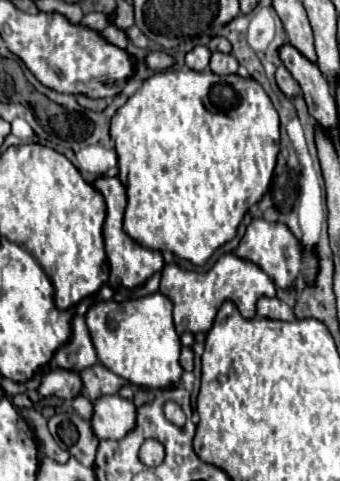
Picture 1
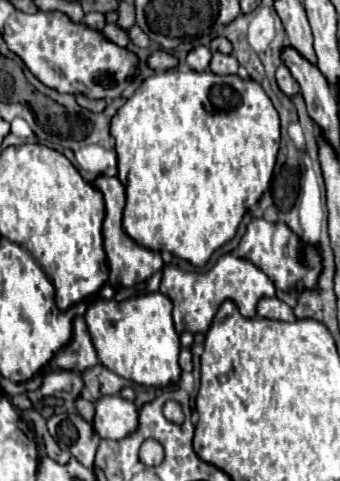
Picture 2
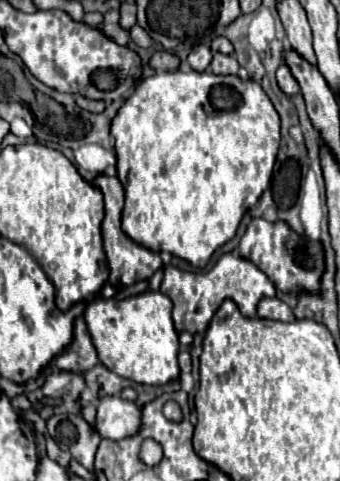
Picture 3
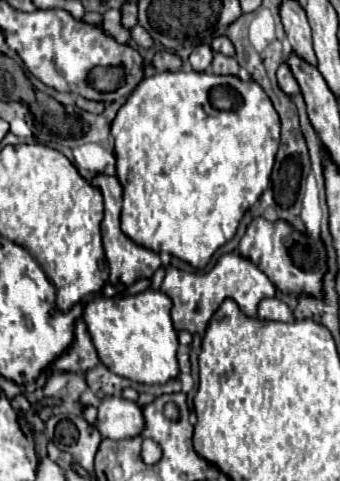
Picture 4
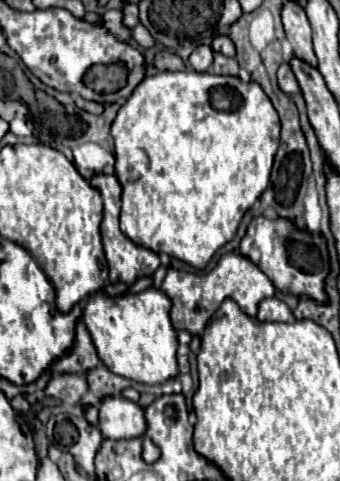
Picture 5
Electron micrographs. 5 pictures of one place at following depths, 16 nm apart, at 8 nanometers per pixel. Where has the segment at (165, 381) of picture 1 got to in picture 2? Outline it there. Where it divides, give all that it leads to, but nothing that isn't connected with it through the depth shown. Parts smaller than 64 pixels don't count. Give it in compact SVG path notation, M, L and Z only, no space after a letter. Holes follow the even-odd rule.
M146 292L128 300L96 300L88 306L84 320L96 344L98 360L114 374L144 386L164 386L180 380L180 340L172 324L172 302L162 292Z

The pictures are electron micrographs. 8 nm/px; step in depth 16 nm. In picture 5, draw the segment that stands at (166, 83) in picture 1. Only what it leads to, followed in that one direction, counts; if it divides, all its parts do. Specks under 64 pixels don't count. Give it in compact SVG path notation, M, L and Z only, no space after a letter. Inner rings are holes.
M184 70L184 72L160 72L156 76L146 76L136 86L136 90L128 98L128 102L118 110L118 116L112 122L110 134L114 138L114 152L116 152L116 178L122 184L120 230L138 246L144 246L156 254L164 252L198 270L204 270L208 266L210 258L214 256L214 252L234 238L244 212L268 188L274 154L276 154L278 142L280 142L280 120L278 120L278 114L276 114L270 98L264 94L264 90L256 82L244 84L234 76L216 76L216 74L208 74L208 72L200 74L194 70Z

